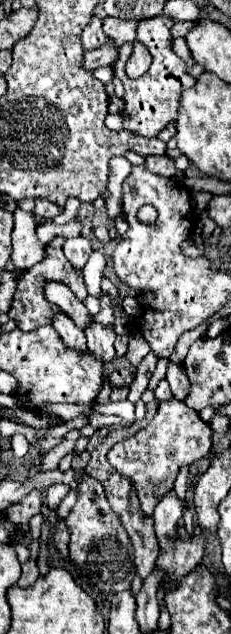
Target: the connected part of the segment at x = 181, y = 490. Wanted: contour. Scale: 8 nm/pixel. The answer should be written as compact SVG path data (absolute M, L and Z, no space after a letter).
M184 466L184 468L182 468L180 472L178 472L178 478L176 478L174 483L174 490L179 499L181 500L184 509L188 508L185 498L187 488L188 488L188 466Z

